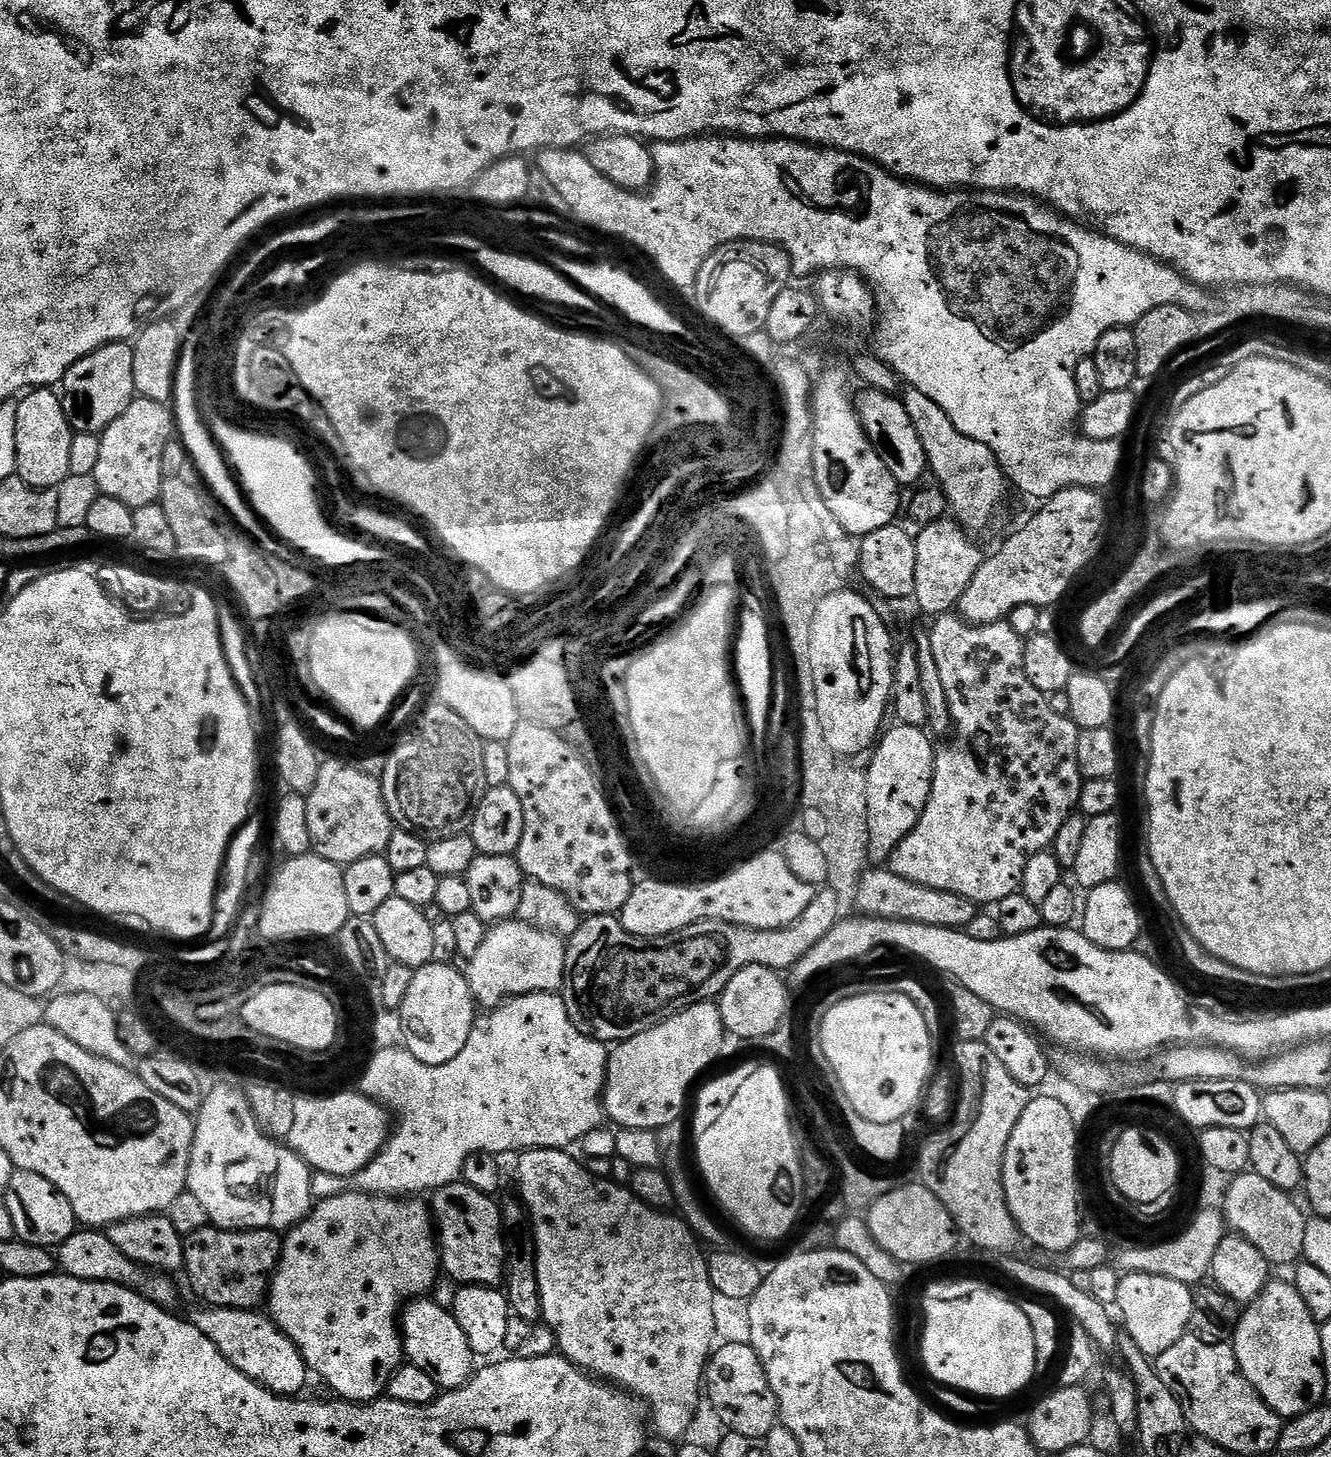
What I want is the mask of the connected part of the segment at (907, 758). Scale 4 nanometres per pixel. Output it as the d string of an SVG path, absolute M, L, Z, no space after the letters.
M897 723L879 737L872 761L867 761L868 829L870 830L869 861L887 862L894 850L918 826L918 818L926 810L926 802L932 789L932 775L936 765L937 749L932 748L933 737L925 729L911 728Z

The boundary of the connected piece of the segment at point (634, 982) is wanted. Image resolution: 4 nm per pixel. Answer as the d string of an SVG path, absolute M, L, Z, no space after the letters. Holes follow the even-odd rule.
M829 887L817 891L802 918L778 930L754 930L721 920L703 920L675 932L673 936L645 938L627 932L619 915L590 916L581 919L576 933L567 937L565 970L568 975L564 977L562 995L574 1026L578 1026L582 1034L601 1042L629 1040L634 1034L642 1034L642 1030L653 1028L703 1000L715 1001L720 992L726 990L726 982L730 982L738 970L746 970L746 966L766 966L775 972L787 973L802 958L806 958L806 954L810 954L810 950L814 950L814 946L830 934L830 930L834 930L840 919L840 899ZM573 972L580 972L577 980L572 977Z

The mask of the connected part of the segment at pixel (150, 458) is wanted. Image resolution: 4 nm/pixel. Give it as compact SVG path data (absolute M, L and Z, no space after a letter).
M143 398L132 400L126 411L119 418L114 418L108 429L99 435L102 450L92 477L100 487L100 495L118 498L118 502L133 510L157 503L160 487L166 479L162 470L162 454L172 435L174 412L168 404Z

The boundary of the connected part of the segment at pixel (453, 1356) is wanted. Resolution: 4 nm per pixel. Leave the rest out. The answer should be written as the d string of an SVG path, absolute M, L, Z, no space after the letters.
M431 1298L409 1300L402 1309L399 1321L407 1363L418 1366L418 1370L430 1373L437 1389L460 1388L466 1381L472 1379L478 1357L472 1351L470 1342L466 1342L466 1333L463 1332L462 1326L458 1326L449 1309L438 1306L438 1302L434 1302Z

